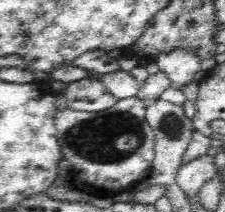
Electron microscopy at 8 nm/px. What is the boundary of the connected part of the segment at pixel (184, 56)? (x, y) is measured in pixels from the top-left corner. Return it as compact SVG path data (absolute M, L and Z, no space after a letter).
M175 47L154 56L157 66L171 78L172 86L182 90L193 79L193 74L201 69L199 55L189 47Z

